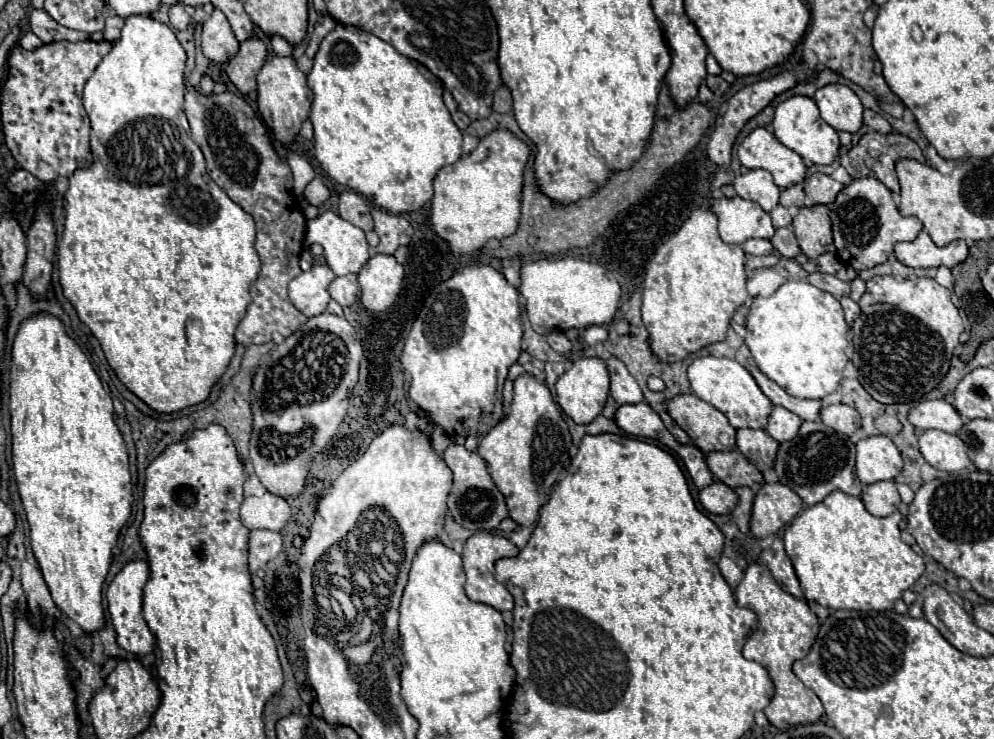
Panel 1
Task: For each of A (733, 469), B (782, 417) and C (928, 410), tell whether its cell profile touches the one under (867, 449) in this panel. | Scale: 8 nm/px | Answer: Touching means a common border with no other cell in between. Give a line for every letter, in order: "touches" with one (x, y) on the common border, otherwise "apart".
A: apart
B: apart
C: apart

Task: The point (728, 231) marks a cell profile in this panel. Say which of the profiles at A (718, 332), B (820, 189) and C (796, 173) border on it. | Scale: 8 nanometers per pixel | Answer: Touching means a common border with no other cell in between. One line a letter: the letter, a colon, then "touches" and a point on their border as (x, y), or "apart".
A: touches (718, 229)
B: apart
C: apart

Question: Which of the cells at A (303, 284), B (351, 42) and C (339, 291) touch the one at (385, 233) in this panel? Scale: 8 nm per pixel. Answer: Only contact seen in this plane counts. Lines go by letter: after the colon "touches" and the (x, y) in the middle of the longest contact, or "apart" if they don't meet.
A: apart
B: touches (386, 210)
C: apart

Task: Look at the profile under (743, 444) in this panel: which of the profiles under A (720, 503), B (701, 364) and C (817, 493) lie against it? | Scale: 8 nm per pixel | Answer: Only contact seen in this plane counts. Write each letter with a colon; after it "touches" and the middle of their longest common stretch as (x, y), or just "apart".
A: apart
B: touches (750, 427)
C: touches (775, 455)

